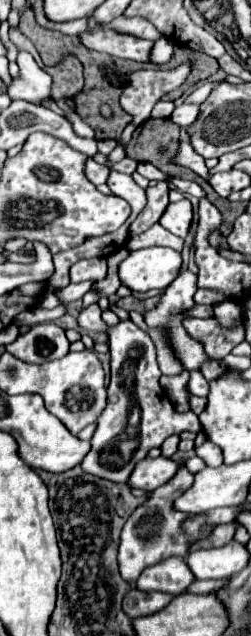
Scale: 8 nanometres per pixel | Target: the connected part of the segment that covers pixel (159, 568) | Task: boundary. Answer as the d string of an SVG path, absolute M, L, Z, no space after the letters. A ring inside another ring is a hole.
M165 558L141 572L137 578L137 588L143 592L169 592L173 596L183 594L185 588L193 582L193 574L185 562L185 558Z

